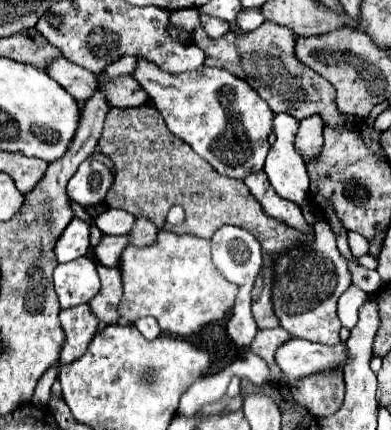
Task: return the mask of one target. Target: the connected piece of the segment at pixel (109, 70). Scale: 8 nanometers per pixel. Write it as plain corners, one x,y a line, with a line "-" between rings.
123,56
123,58
115,60
113,64
109,64
105,68
105,74
113,78
113,76
121,76
121,74
133,74
133,70
135,70
135,58
133,56

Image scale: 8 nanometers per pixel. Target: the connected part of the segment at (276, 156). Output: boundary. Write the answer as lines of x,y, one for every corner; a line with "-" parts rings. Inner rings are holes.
285,112
273,114
273,132
277,136
277,142
271,146
263,170
281,198
291,200
299,206
305,206
309,204
309,176
305,170
303,158
295,152
295,146
291,144
291,140
295,140
295,128
299,128
299,120
295,120
293,116
287,116

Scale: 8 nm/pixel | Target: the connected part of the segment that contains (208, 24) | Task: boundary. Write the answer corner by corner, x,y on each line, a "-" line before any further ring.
201,16
201,26
205,28
205,32
209,36
223,36
231,28
231,24
227,20
219,20
213,16

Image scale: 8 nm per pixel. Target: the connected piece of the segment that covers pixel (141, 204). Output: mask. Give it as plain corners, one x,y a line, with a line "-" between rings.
153,106
139,108
111,108
105,118
105,128
99,138
99,150
115,164
115,182
107,192
105,204
109,208
121,208
131,212
137,218
151,220
161,228
161,218
167,216
167,210
175,204
185,208
187,220
183,232
211,238
213,232
225,224
241,226
249,230
263,246
263,260
267,264
265,288
261,298
253,304
253,318
259,328
269,328
271,306
271,262
281,250
291,244
305,244
313,240
313,234
305,236
293,228
287,228
283,222
277,222
263,214
259,202
243,184
243,180
227,178
219,174
207,160
193,152
189,144
175,138
165,126
163,116

